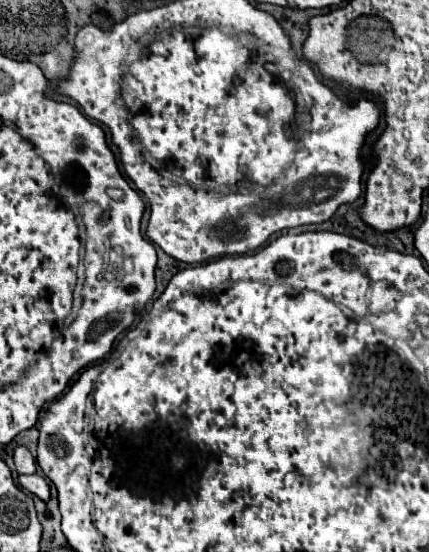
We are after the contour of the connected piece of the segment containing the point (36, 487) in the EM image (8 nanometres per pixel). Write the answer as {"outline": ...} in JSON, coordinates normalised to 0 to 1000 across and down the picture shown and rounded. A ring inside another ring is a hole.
{"outline":[[[44,861],[44,875],[54,886],[63,886],[68,893],[86,897],[100,908],[114,908],[114,875],[105,864],[96,861]]]}

